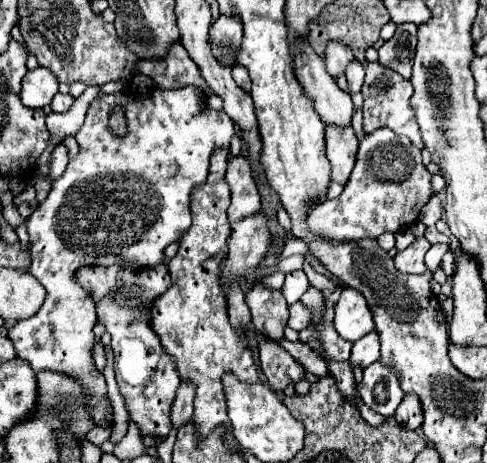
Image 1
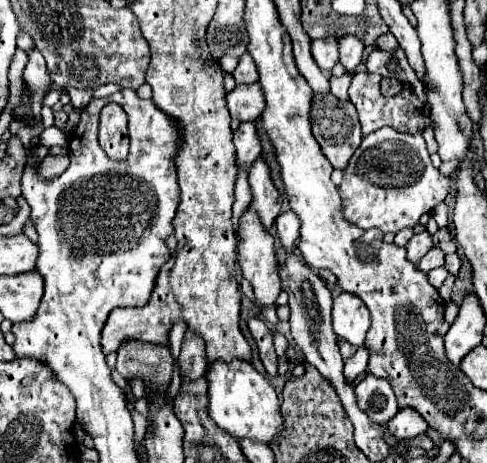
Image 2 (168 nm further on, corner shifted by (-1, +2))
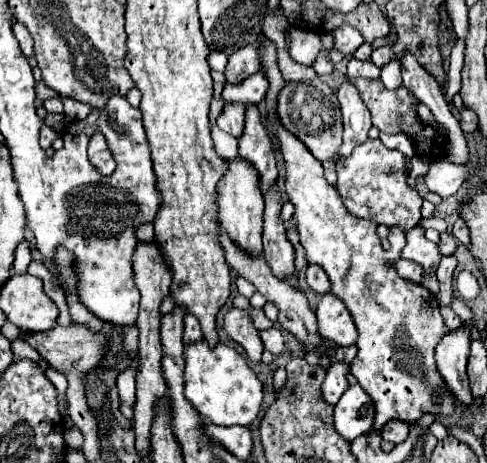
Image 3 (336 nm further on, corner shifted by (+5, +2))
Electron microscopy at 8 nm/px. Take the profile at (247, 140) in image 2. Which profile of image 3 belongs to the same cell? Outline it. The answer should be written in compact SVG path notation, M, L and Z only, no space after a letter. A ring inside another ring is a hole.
M226 102L222 112L220 112L220 116L218 116L220 130L240 138L240 134L244 130L244 114L246 114L244 104L240 104L240 102Z

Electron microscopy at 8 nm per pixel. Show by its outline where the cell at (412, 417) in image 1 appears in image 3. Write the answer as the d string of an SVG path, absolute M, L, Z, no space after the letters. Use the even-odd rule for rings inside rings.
M392 420L392 422L388 422L388 424L382 428L382 440L388 440L388 442L392 442L392 444L400 444L400 442L406 440L408 430L410 430L410 426L408 426L406 422Z

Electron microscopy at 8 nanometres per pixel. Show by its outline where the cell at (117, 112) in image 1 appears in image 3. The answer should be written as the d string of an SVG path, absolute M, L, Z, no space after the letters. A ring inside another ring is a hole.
M102 134L92 136L92 142L88 146L88 160L102 176L110 176L114 172L116 164L114 164L114 158L112 158Z

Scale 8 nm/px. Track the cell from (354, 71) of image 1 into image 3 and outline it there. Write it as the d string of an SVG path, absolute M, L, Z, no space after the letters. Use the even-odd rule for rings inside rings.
M346 24L336 28L332 34L334 34L334 48L338 48L346 58L350 58L356 52L356 48L364 42L360 32L352 26L346 26Z

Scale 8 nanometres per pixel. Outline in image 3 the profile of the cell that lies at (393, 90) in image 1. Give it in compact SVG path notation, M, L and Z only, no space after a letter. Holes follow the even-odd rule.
M344 80L344 84L340 86L338 102L344 124L344 142L338 150L338 156L348 158L352 150L368 138L368 130L372 128L372 122L368 108L364 106L360 94L356 94L356 88L348 80Z

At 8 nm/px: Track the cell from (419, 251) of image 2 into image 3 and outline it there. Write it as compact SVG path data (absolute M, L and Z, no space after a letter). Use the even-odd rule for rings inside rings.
M414 226L412 230L406 232L406 246L404 250L400 252L400 258L406 258L406 260L414 260L418 262L424 270L430 270L434 264L440 262L440 252L438 252L438 246L432 244L430 240L426 240L424 236L424 228L422 226Z

